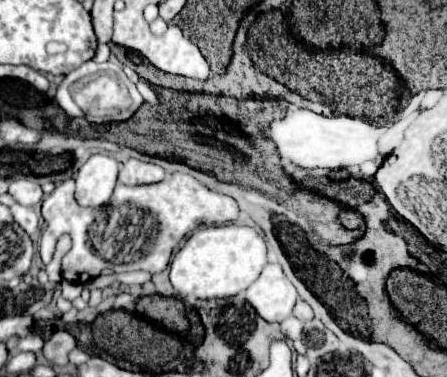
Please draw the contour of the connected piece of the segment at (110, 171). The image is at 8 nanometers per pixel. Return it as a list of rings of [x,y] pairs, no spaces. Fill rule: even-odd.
[[[92,155],[76,175],[76,201],[82,207],[108,203],[118,177],[118,161],[108,155]]]

